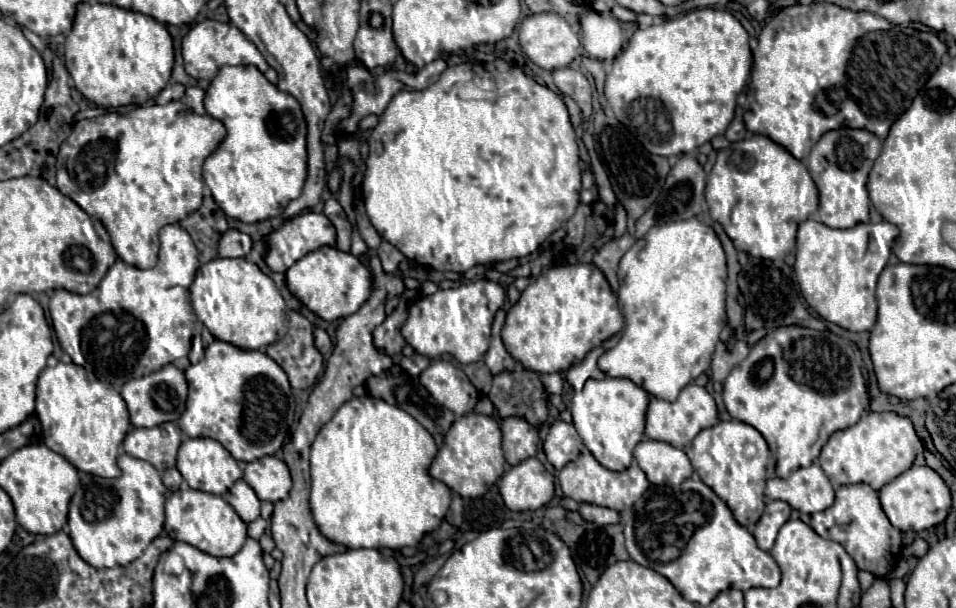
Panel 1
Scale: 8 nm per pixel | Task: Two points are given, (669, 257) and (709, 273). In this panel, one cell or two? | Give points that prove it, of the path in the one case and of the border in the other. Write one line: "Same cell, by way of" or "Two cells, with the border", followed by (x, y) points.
Same cell, by way of (676, 253)

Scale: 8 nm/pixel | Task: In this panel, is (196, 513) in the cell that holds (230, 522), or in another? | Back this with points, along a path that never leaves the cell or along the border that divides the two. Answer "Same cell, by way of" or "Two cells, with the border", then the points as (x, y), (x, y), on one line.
Same cell, by way of (209, 534)

